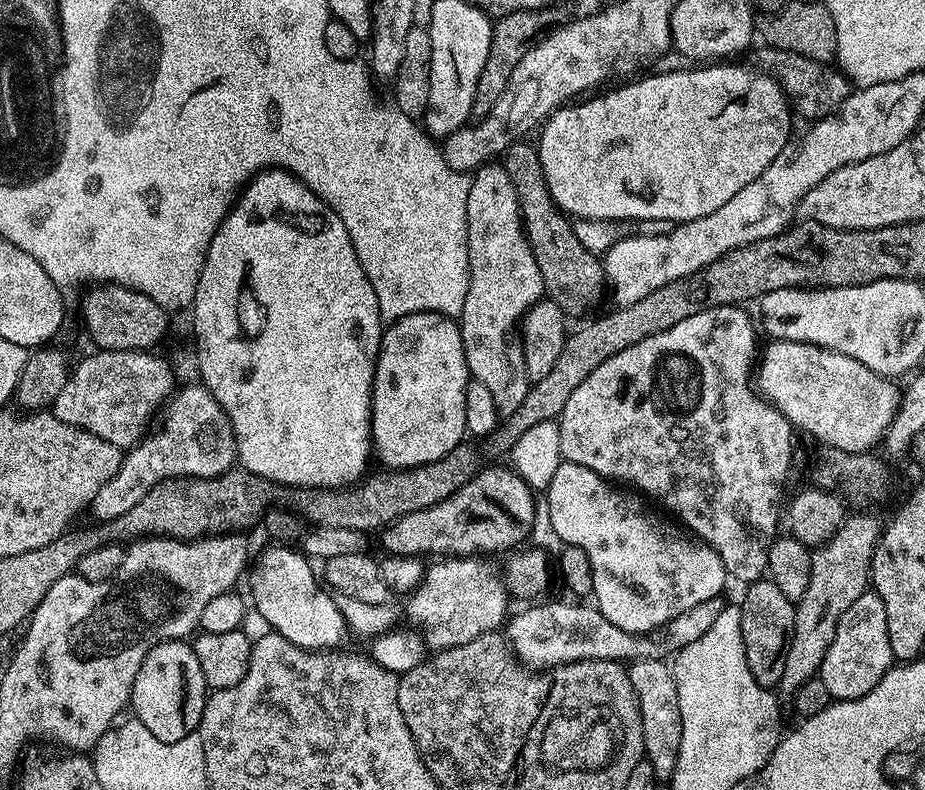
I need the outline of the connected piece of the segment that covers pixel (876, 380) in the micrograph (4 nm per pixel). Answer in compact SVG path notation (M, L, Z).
M789 340L763 345L754 384L759 395L777 408L793 429L801 428L816 442L847 452L867 452L881 443L902 395L889 377L880 376L846 354Z

